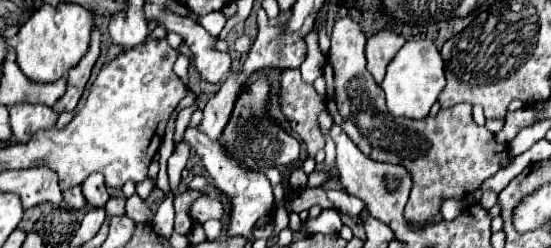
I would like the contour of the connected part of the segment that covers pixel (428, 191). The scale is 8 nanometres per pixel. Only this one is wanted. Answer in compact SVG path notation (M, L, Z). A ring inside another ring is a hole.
M342 17L334 23L328 63L324 65L324 79L328 81L326 109L334 117L334 123L344 129L364 155L406 167L412 179L406 217L410 223L426 223L438 215L444 197L464 199L488 177L496 175L500 161L508 157L508 147L496 143L486 127L478 127L472 121L472 107L466 103L440 109L436 117L424 117L418 121L392 117L384 103L384 91L374 83L372 75L368 75L364 45L366 35L356 21Z

